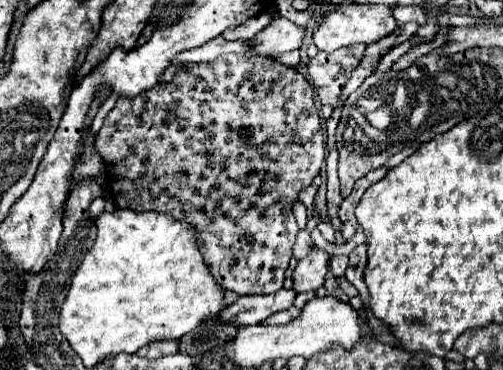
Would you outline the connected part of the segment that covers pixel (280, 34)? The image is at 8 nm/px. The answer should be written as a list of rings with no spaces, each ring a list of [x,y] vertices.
[[[278,16],[274,18],[260,34],[248,40],[248,46],[258,54],[266,58],[274,58],[276,54],[284,54],[290,50],[300,48],[304,38],[304,28],[292,24],[290,20]]]

